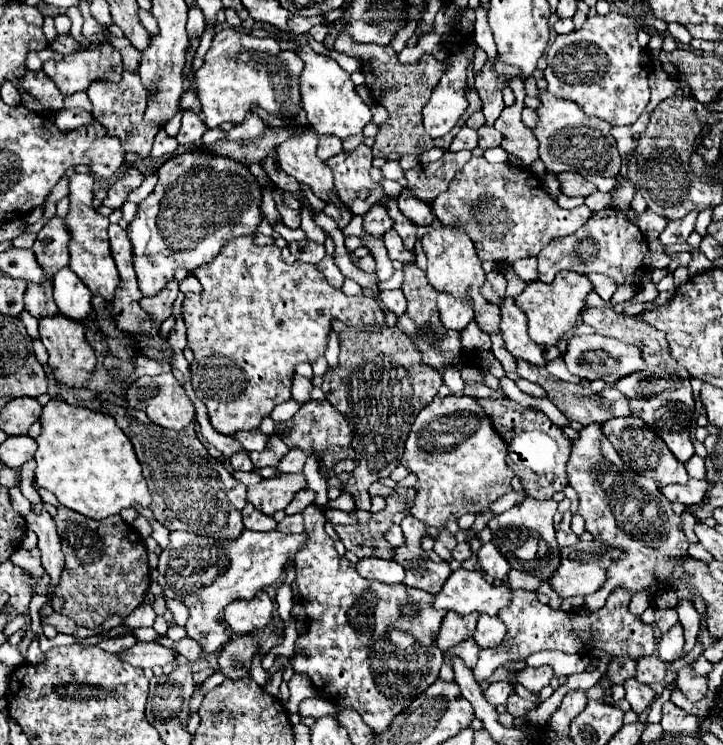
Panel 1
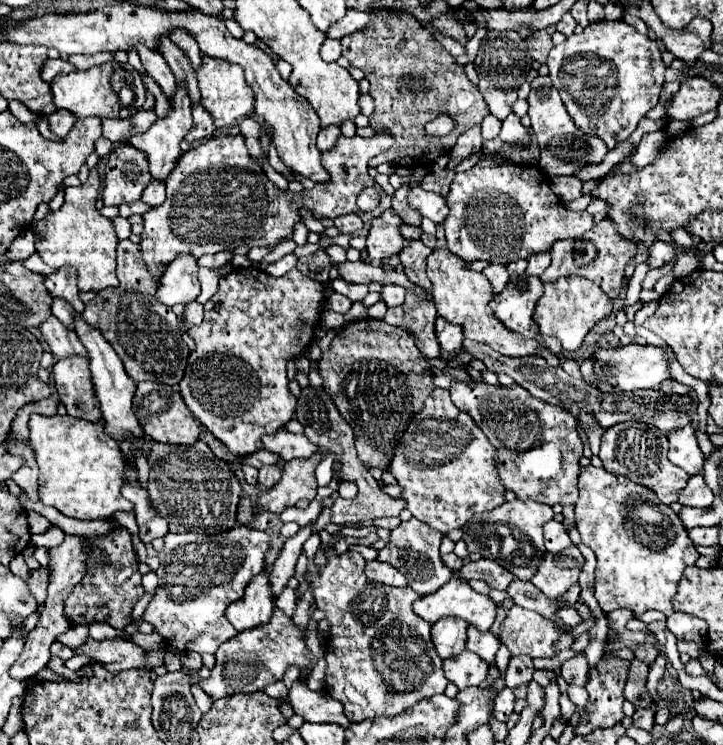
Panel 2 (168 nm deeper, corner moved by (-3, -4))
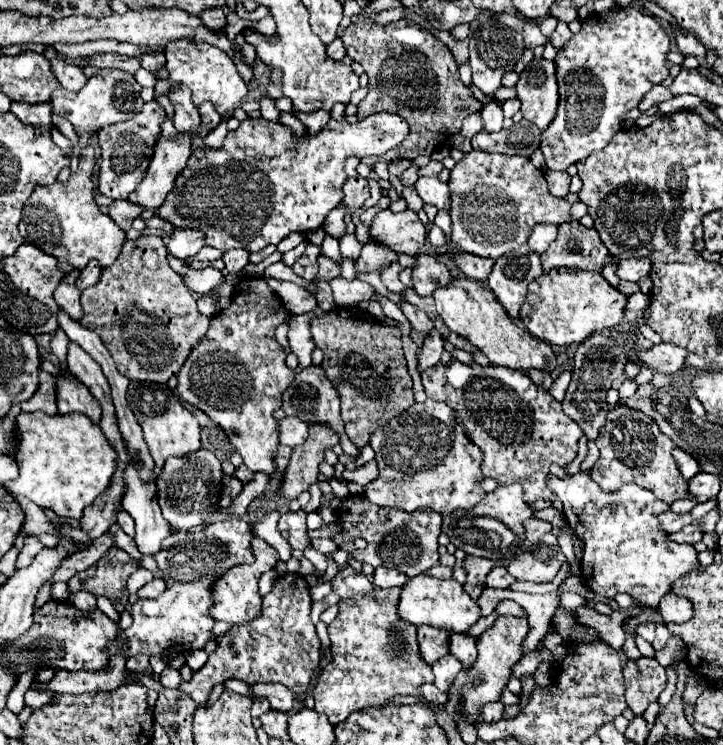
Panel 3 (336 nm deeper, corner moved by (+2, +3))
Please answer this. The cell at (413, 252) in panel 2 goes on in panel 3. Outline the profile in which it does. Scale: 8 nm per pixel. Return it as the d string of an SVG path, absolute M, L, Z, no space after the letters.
M415 256L417 266L413 268L413 288L419 296L431 296L435 288L449 286L453 282L451 272L443 262L433 256Z

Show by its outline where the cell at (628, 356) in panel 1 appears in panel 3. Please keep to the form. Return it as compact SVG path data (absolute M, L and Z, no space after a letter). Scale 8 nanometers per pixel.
M659 344L653 346L651 350L641 350L637 352L637 358L649 366L655 372L661 374L675 374L685 366L685 348L679 348L675 344Z

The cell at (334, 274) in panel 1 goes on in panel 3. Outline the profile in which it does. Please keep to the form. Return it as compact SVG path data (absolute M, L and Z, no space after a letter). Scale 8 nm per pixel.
M333 278L331 282L333 298L337 306L355 306L357 302L369 300L375 294L375 288L363 280L343 280L343 278Z

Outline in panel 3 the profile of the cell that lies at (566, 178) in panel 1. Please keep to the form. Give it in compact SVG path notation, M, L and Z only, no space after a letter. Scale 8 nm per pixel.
M547 170L545 172L545 180L549 184L549 190L553 196L557 198L565 198L569 194L569 174L567 172L553 172L553 170Z

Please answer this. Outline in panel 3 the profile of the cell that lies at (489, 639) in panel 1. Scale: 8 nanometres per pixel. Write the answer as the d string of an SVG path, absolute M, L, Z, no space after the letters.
M451 634L449 636L449 654L453 654L463 664L463 668L469 668L469 664L473 664L473 660L477 660L475 640L467 634Z

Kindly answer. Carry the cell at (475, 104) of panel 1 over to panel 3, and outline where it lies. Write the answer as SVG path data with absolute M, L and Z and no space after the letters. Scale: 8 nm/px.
M399 20L399 22L389 22L385 26L377 24L377 22L357 22L351 24L345 34L341 36L345 48L347 48L347 56L353 58L355 62L359 62L365 68L365 74L369 76L369 92L363 98L363 102L359 104L359 112L357 118L367 118L379 110L385 112L393 112L399 114L401 118L405 118L409 122L409 136L407 140L401 144L403 152L393 152L387 154L387 160L415 160L417 156L431 156L431 152L449 136L457 134L461 130L461 122L465 116L469 116L471 112L479 112L481 110L481 102L471 94L471 90L461 82L459 78L459 70L457 70L457 62L453 58L453 54L449 52L447 46L443 46L427 28L417 26L415 22L409 20Z

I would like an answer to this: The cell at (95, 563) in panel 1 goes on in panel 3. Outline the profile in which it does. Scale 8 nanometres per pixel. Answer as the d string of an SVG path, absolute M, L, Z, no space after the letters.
M111 548L95 566L79 572L69 580L69 590L87 590L95 596L111 600L117 612L125 610L127 604L127 578L137 570L137 562L121 548Z

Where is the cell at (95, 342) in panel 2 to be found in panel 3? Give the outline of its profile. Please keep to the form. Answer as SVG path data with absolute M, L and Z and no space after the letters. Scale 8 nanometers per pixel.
M131 458L129 468L125 470L125 496L123 508L135 520L135 544L141 554L155 556L161 550L163 538L169 536L169 522L163 518L159 504L153 500L155 488L153 484L143 484L137 476L137 462Z

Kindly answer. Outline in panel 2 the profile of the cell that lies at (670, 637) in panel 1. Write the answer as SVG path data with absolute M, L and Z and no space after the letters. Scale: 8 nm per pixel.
M672 613L668 617L668 629L674 633L678 641L704 641L706 639L706 621L688 615L688 613Z

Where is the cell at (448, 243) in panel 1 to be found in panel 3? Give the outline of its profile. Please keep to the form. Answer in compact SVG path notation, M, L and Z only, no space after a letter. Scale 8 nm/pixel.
M469 278L453 280L449 288L437 288L433 298L437 304L437 314L447 324L447 328L467 338L489 358L491 364L515 368L521 372L527 372L531 368L553 372L557 368L557 358L553 354L551 344L547 344L545 340L537 342L537 338L533 338L525 328L511 320L505 308L501 308L497 298L493 296L493 292L481 286L481 282Z

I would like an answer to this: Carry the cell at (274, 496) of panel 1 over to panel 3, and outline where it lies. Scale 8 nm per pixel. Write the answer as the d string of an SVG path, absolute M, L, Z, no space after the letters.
M313 422L309 426L309 438L305 444L293 450L291 462L285 470L285 478L281 482L281 496L287 500L297 498L311 484L319 482L319 464L325 458L325 452L331 450L339 442L337 432L327 424Z

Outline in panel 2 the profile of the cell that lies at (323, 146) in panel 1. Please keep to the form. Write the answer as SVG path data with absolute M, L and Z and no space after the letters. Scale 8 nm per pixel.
M330 125L330 127L324 127L320 133L318 133L318 149L324 153L324 151L330 151L336 141L340 139L340 129L336 125Z

